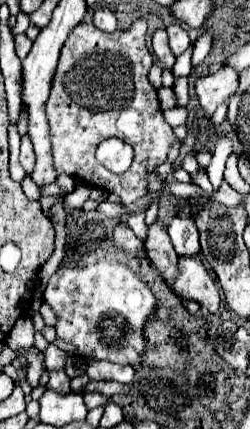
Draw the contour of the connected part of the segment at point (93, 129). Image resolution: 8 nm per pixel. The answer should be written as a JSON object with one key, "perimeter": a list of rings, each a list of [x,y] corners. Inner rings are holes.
{"perimeter":[[[143,18],[133,20],[131,28],[115,30],[113,34],[105,34],[87,22],[77,24],[61,48],[59,66],[55,72],[55,86],[47,100],[47,118],[51,126],[53,160],[57,174],[69,174],[89,188],[101,188],[105,192],[117,194],[125,206],[145,196],[145,190],[149,186],[149,172],[153,170],[153,166],[159,166],[167,160],[169,146],[175,140],[173,128],[163,120],[157,90],[147,80],[147,72],[153,66],[153,58],[145,46],[145,32],[147,22]],[[113,136],[127,142],[135,150],[133,166],[123,174],[109,172],[95,158],[97,146]]]}

